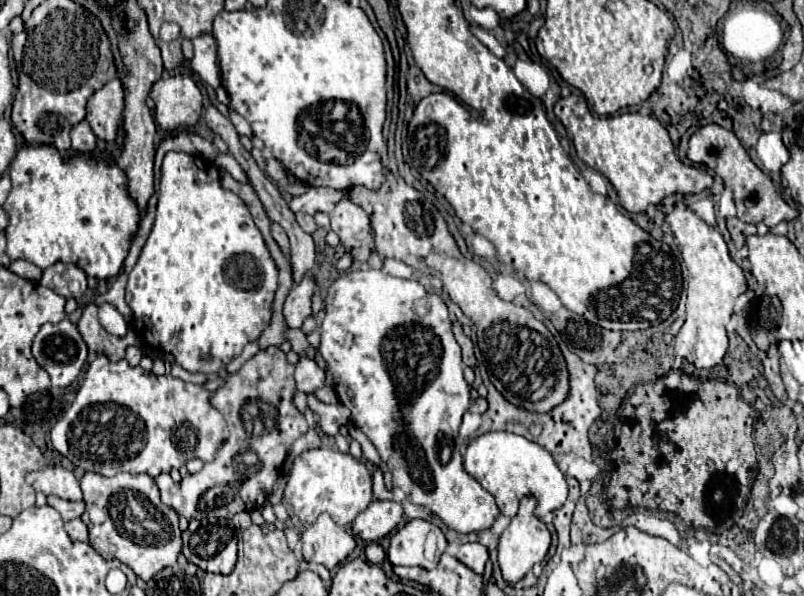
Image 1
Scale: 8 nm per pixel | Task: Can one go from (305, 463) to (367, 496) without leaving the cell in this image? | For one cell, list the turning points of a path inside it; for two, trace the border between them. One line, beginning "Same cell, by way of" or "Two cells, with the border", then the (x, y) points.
Same cell, by way of (303, 465), (324, 484), (346, 496)

